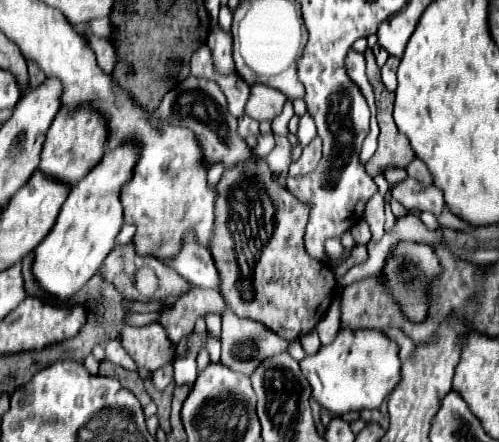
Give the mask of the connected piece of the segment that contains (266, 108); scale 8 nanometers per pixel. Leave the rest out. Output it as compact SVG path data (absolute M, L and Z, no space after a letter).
M252 85L244 113L252 119L274 119L280 113L284 101L286 97L276 89L268 85Z

